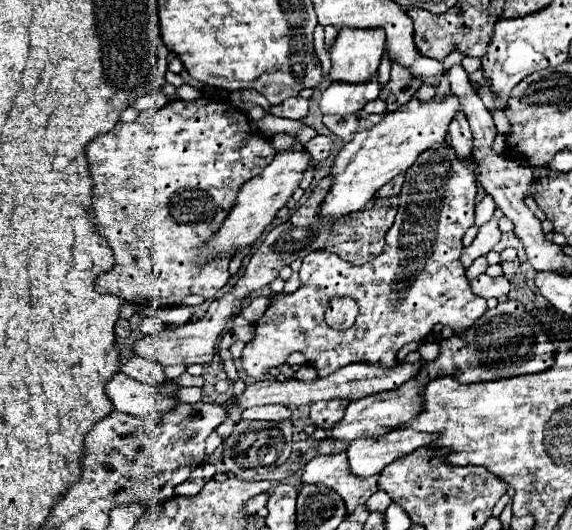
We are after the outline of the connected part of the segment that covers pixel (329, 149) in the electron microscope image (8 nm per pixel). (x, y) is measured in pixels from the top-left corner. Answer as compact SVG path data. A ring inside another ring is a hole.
M317 135L315 139L311 139L305 149L309 151L309 155L319 163L319 161L325 161L333 155L333 139L327 137L327 135Z

